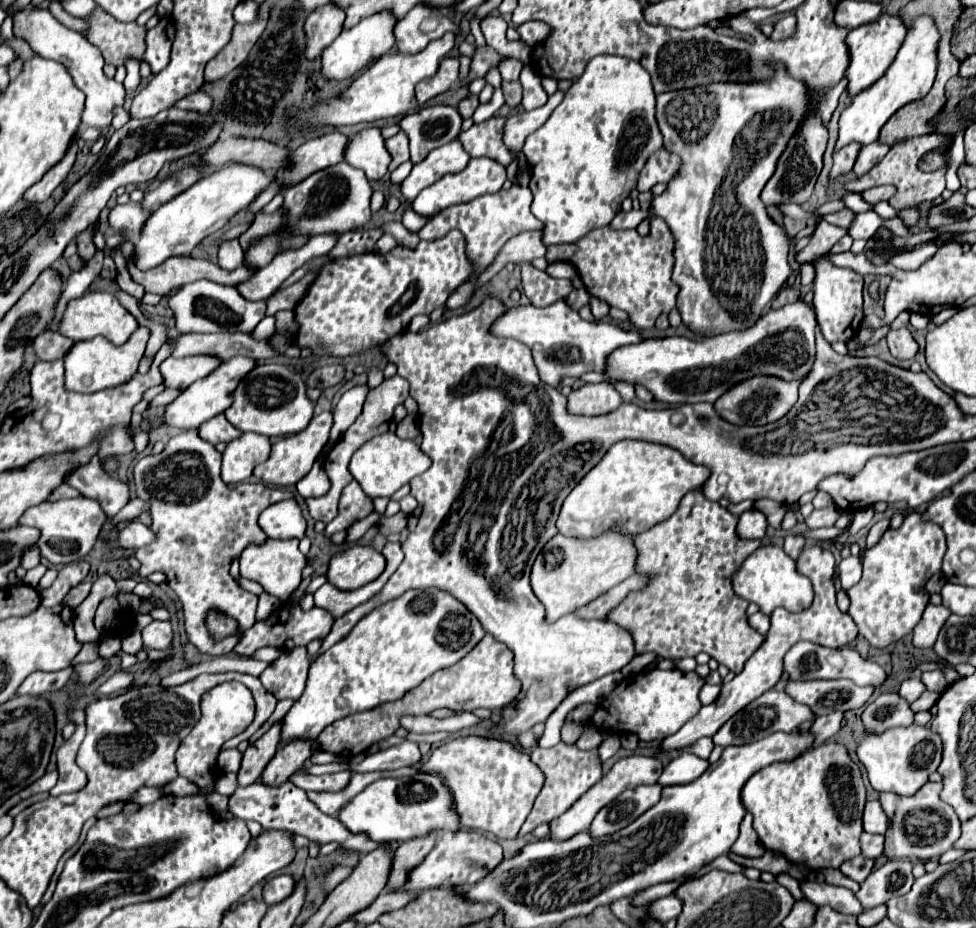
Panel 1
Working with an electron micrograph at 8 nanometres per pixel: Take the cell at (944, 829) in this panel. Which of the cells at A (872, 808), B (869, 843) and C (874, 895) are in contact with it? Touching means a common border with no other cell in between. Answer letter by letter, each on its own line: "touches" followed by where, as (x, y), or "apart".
A: touches (885, 813)
B: touches (884, 844)
C: touches (903, 858)

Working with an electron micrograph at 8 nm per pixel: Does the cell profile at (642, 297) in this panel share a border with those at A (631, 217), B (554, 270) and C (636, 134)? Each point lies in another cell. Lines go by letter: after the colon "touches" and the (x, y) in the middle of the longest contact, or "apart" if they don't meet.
A: touches (621, 229)
B: touches (566, 262)
C: touches (579, 238)

